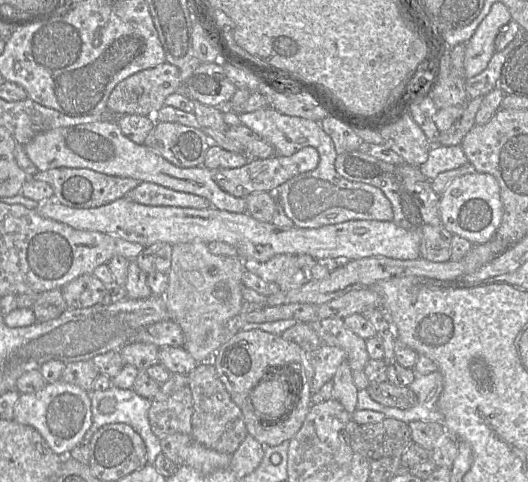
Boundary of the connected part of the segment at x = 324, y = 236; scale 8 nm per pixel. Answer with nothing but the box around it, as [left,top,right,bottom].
[36,195,420,262]

